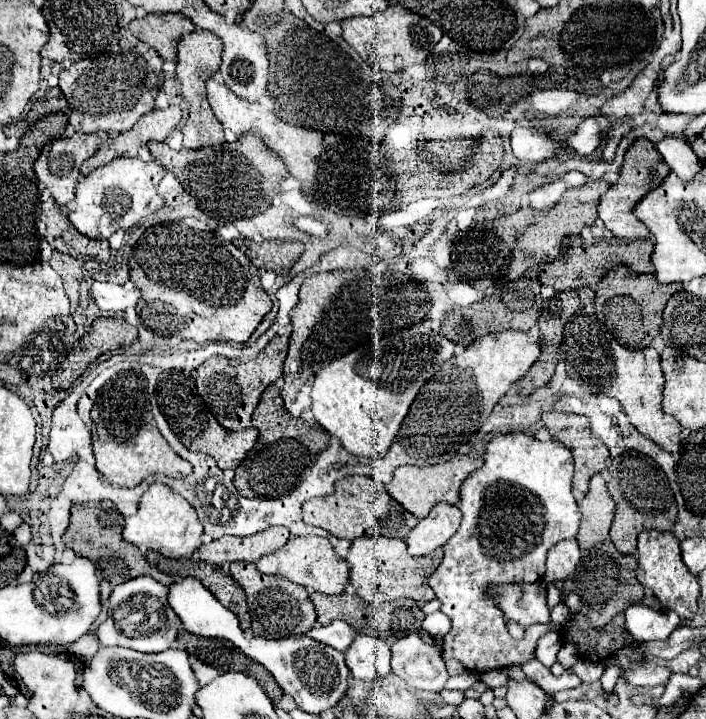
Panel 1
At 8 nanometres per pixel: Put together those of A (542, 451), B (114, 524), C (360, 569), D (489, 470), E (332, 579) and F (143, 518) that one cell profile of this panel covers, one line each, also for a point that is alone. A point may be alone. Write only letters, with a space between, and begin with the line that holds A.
A D
B
C
E
F

